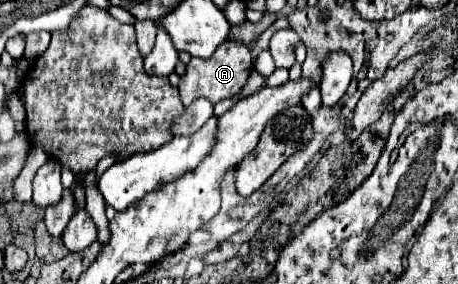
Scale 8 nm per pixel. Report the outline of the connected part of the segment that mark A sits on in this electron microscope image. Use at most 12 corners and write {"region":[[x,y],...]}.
{"region":[[227,38],[207,60],[191,58],[179,78],[183,106],[237,96],[249,48]]}

